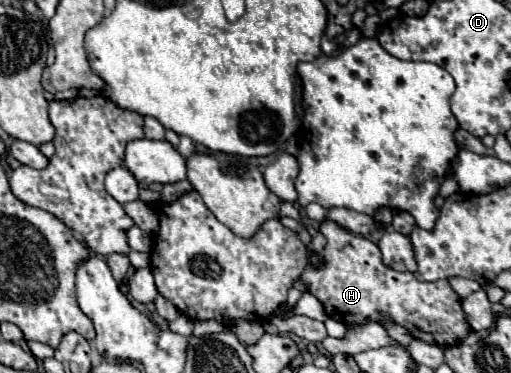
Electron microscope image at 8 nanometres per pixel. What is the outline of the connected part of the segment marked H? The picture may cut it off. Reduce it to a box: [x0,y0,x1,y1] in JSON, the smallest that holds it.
[300,220,472,346]

